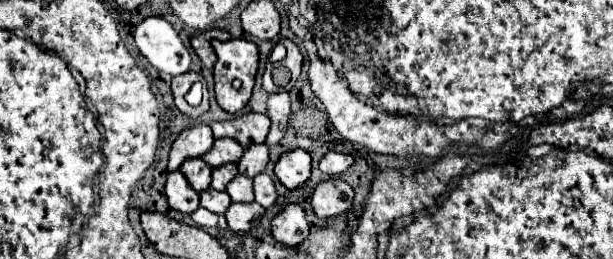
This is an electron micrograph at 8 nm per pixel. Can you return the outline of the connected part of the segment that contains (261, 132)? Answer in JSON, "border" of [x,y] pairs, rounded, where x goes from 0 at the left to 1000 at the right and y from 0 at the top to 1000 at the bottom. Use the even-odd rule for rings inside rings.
{"border":[[[401,436],[375,467],[346,475],[343,490],[352,537],[375,529],[385,537],[398,575],[405,575],[408,560],[434,544],[434,521],[440,506],[440,459],[427,436]]]}

